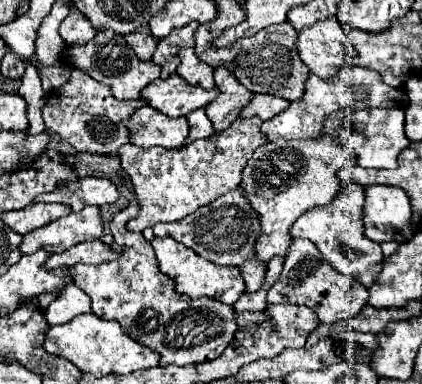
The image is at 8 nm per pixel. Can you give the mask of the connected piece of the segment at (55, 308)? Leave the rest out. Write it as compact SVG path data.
M69 284L61 290L61 296L57 302L49 304L45 308L45 318L49 318L49 324L65 324L73 320L77 314L87 314L91 310L91 300L81 288L75 284Z

